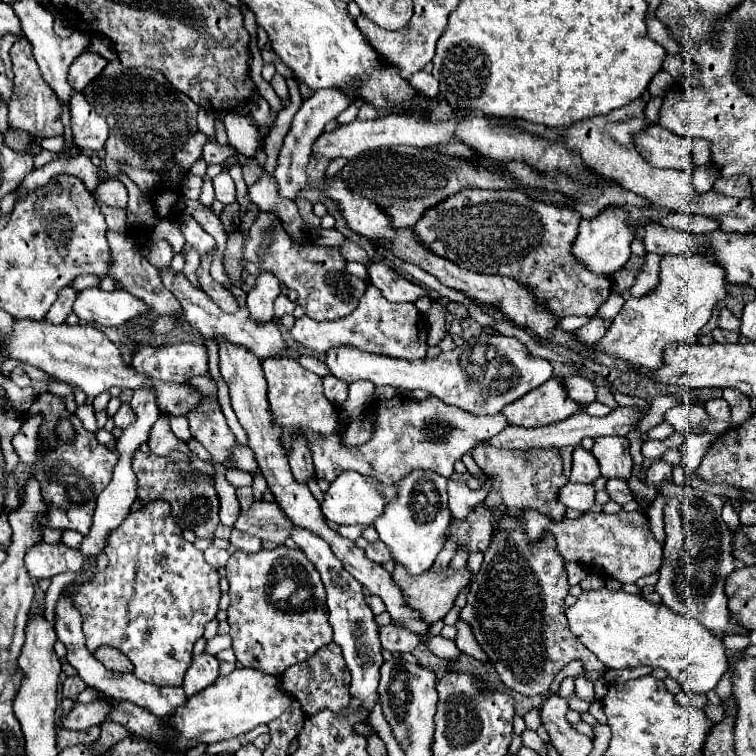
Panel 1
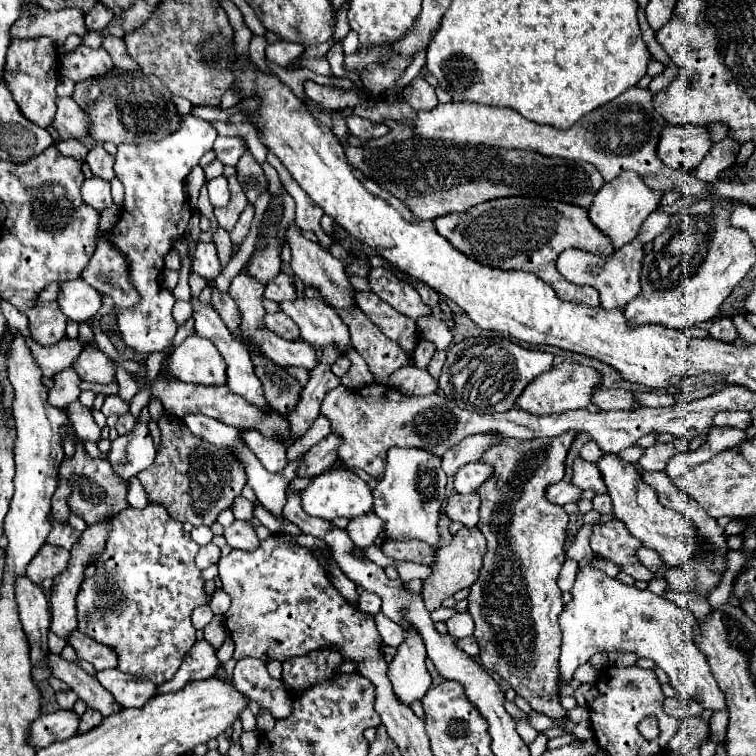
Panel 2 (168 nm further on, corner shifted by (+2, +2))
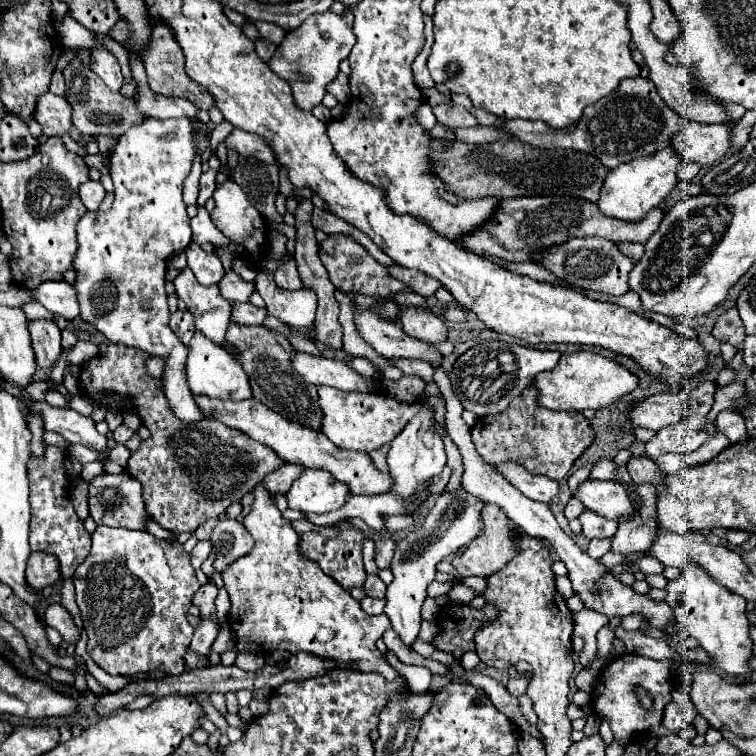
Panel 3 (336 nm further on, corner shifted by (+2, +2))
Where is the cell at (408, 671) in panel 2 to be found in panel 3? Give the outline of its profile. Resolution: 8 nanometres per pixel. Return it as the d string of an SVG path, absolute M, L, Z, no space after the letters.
M459 489L455 493L443 491L437 497L433 509L427 513L423 525L411 531L405 539L397 543L397 549L391 561L393 581L387 587L385 613L391 619L393 629L399 633L405 645L411 645L419 635L419 623L421 623L419 609L427 597L427 591L425 591L427 585L435 579L437 563L457 553L461 547L465 547L467 543L471 543L483 533L483 521L481 521L483 507L485 503L479 497L467 493L465 489Z

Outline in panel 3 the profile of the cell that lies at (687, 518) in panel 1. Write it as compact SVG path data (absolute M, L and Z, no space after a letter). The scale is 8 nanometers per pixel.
M631 457L627 461L627 471L633 477L633 483L639 485L639 483L649 481L649 483L655 485L657 493L659 493L659 489L663 489L663 475L659 475L659 471L657 471L657 467L655 467L655 463L651 459L647 459L647 457Z

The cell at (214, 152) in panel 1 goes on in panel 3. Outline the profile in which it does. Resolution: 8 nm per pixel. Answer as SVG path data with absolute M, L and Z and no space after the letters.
M235 129L225 139L225 145L237 149L241 155L249 155L249 157L255 157L255 159L265 161L265 163L275 163L273 149L265 143L263 137L259 137L255 133L247 133L243 129Z

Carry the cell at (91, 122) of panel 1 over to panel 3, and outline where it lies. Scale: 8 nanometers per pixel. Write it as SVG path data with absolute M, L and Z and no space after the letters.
M45 93L35 105L33 119L43 127L45 137L61 137L71 129L71 105L65 97Z

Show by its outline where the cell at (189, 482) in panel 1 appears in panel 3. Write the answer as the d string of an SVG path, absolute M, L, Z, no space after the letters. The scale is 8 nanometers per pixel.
M109 343L105 355L95 355L81 365L79 391L91 403L105 409L117 407L115 397L131 403L131 409L151 431L151 437L131 453L125 471L143 485L147 511L163 529L175 535L193 533L203 521L223 515L231 503L253 491L267 473L279 469L285 461L267 445L213 417L203 417L195 423L177 419L165 397L163 379L147 373L147 359L149 353L141 349Z

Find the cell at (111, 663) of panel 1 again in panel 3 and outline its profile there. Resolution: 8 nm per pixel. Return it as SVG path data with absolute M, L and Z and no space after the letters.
M49 605L49 607L47 607L47 611L45 611L45 623L47 623L49 627L57 629L67 643L77 641L77 637L79 637L77 629L75 629L75 625L73 625L71 615L69 615L67 609L61 607L61 605Z

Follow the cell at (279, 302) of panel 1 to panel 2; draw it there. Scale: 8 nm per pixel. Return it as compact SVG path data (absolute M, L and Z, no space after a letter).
M279 273L279 277L275 277L275 281L271 281L271 283L265 287L263 297L269 299L269 301L275 301L275 303L295 301L297 291L295 291L295 287L293 287L291 277L285 275L285 273Z

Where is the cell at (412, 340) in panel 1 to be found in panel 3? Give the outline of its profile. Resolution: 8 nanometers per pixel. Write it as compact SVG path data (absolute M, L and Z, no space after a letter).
M231 303L231 323L239 325L261 325L267 311L255 307L253 303Z

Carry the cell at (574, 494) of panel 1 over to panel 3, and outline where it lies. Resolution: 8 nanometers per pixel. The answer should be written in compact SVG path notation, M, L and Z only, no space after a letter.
M505 461L495 465L497 473L503 475L517 491L521 491L525 497L533 501L549 503L557 495L557 481L551 481L543 475L531 475L525 467L517 465L515 461Z

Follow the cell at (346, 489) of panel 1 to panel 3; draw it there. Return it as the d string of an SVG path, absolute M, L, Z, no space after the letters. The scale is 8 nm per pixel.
M305 469L285 493L287 505L301 513L329 513L345 505L349 489L335 481L331 473Z

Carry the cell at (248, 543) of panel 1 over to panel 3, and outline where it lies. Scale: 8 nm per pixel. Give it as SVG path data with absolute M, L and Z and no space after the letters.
M219 519L219 523L211 531L211 543L217 549L213 561L213 569L217 573L223 573L233 561L253 549L251 535L247 533L245 525L235 519Z

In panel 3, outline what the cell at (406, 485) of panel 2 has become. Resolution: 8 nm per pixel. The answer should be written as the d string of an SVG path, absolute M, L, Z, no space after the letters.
M423 401L421 411L405 425L405 429L391 441L391 449L387 453L387 463L389 463L389 473L395 479L393 493L395 495L413 495L415 491L421 493L421 505L427 499L427 481L435 475L439 475L445 467L445 449L439 433L435 431L435 409L427 401Z

